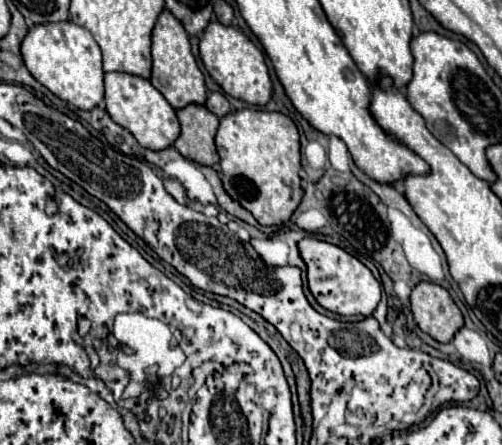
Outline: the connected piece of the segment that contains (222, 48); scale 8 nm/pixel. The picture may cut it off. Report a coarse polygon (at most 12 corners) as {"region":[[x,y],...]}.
{"region":[[210,22],[200,58],[222,90],[262,106],[266,58],[234,26]]}

